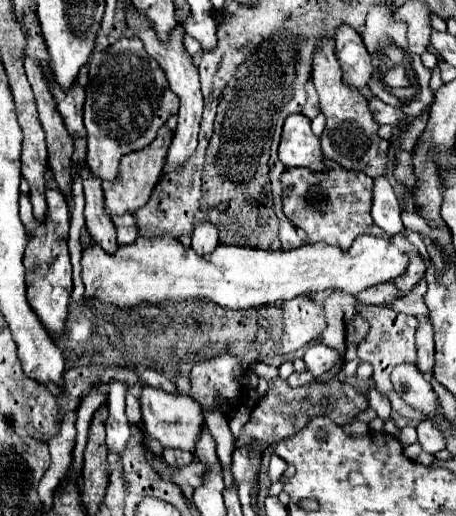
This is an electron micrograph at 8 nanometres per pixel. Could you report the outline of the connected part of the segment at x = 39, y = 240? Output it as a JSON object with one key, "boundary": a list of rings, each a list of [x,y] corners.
{"boundary":[[[47,169],[47,219],[39,221],[33,217],[31,213],[31,203],[29,203],[29,195],[21,195],[19,197],[19,217],[23,223],[35,223],[33,229],[25,229],[27,231],[27,247],[25,247],[25,257],[23,257],[23,265],[27,269],[25,273],[25,283],[27,283],[27,301],[33,307],[33,311],[37,313],[37,317],[41,319],[43,327],[49,333],[61,333],[63,331],[63,323],[67,317],[67,305],[71,299],[71,291],[73,291],[73,281],[71,281],[71,259],[69,259],[69,251],[67,251],[67,239],[69,239],[69,207],[67,201],[63,197],[63,193],[59,191],[51,169]]]}

